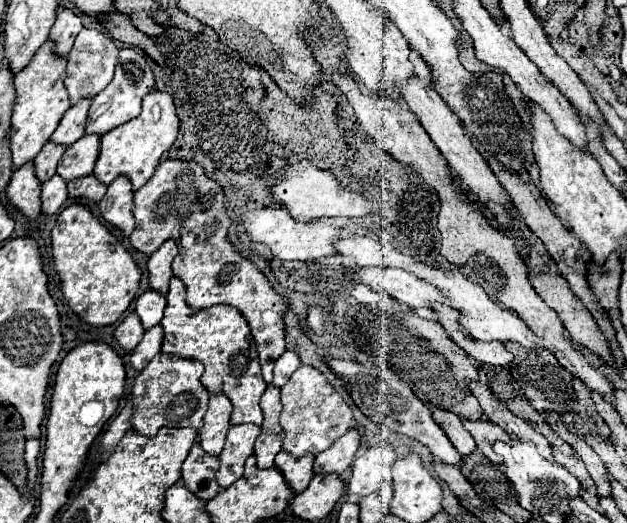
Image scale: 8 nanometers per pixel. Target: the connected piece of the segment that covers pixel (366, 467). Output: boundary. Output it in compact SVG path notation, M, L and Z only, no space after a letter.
M389 443L375 445L363 451L353 461L349 493L357 497L365 497L371 491L377 491L383 483L391 483L391 467L397 455Z

